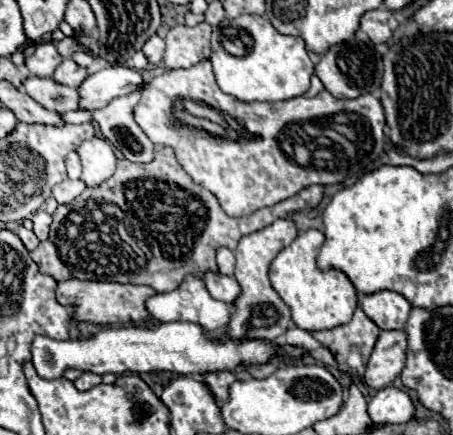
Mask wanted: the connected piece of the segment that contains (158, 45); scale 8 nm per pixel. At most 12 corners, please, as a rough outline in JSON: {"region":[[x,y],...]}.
{"region":[[158,34],[148,38],[144,50],[150,64],[164,54],[164,40]]}

